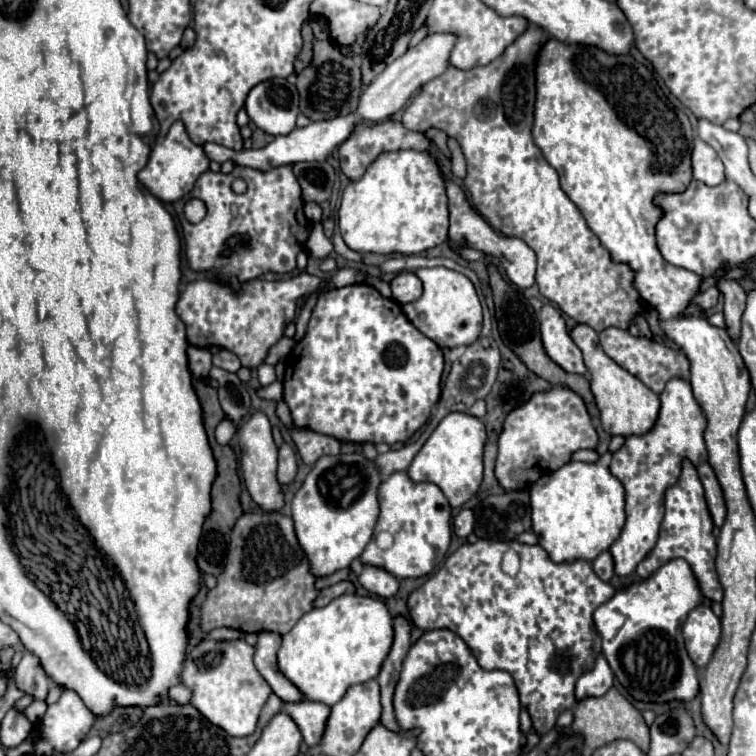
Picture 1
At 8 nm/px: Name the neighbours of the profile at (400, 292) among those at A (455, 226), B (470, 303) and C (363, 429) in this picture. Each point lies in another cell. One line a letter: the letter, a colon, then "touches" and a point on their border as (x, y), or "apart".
A: apart
B: touches (422, 290)
C: touches (397, 301)

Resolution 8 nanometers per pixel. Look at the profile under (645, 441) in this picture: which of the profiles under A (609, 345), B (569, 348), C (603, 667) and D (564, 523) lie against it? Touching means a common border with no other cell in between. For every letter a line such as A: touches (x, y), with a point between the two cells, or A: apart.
A: touches (673, 378)
B: apart
C: apart
D: touches (624, 502)

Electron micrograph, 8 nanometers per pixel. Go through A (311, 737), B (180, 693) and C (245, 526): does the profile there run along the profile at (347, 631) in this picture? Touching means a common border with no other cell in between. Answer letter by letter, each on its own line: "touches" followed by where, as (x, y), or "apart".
A: touches (319, 702)
B: apart
C: touches (298, 620)

